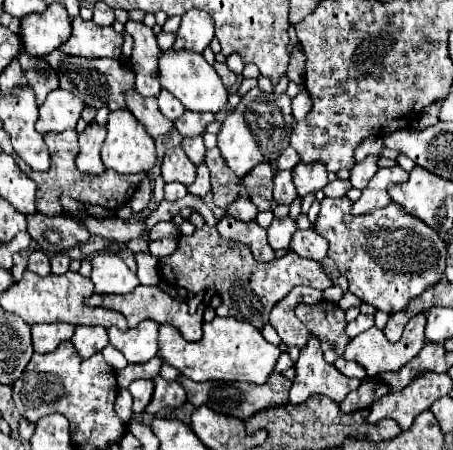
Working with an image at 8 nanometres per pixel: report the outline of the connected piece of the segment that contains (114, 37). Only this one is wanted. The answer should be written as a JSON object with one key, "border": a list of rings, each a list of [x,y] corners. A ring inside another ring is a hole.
{"border":[[[78,16],[72,20],[72,36],[60,46],[60,50],[68,56],[82,58],[120,58],[122,42],[122,34],[116,34],[112,26],[102,28],[92,20],[86,22]]]}

